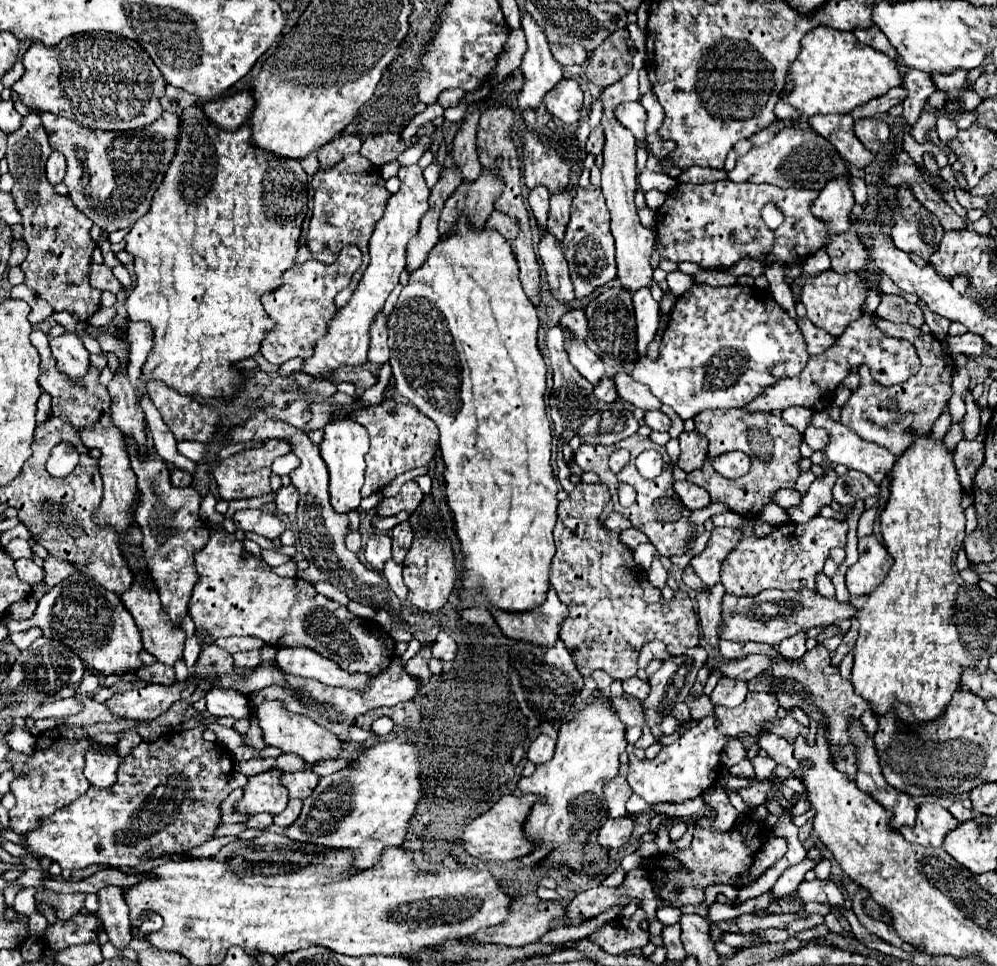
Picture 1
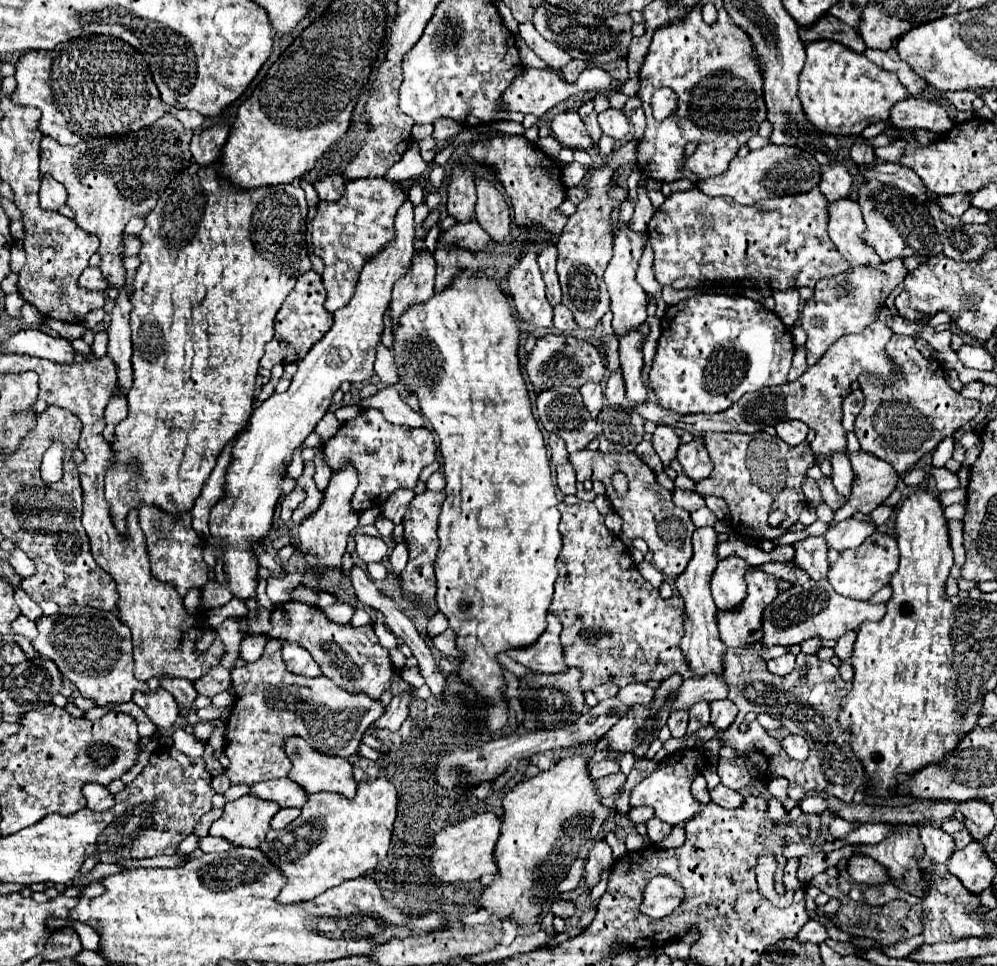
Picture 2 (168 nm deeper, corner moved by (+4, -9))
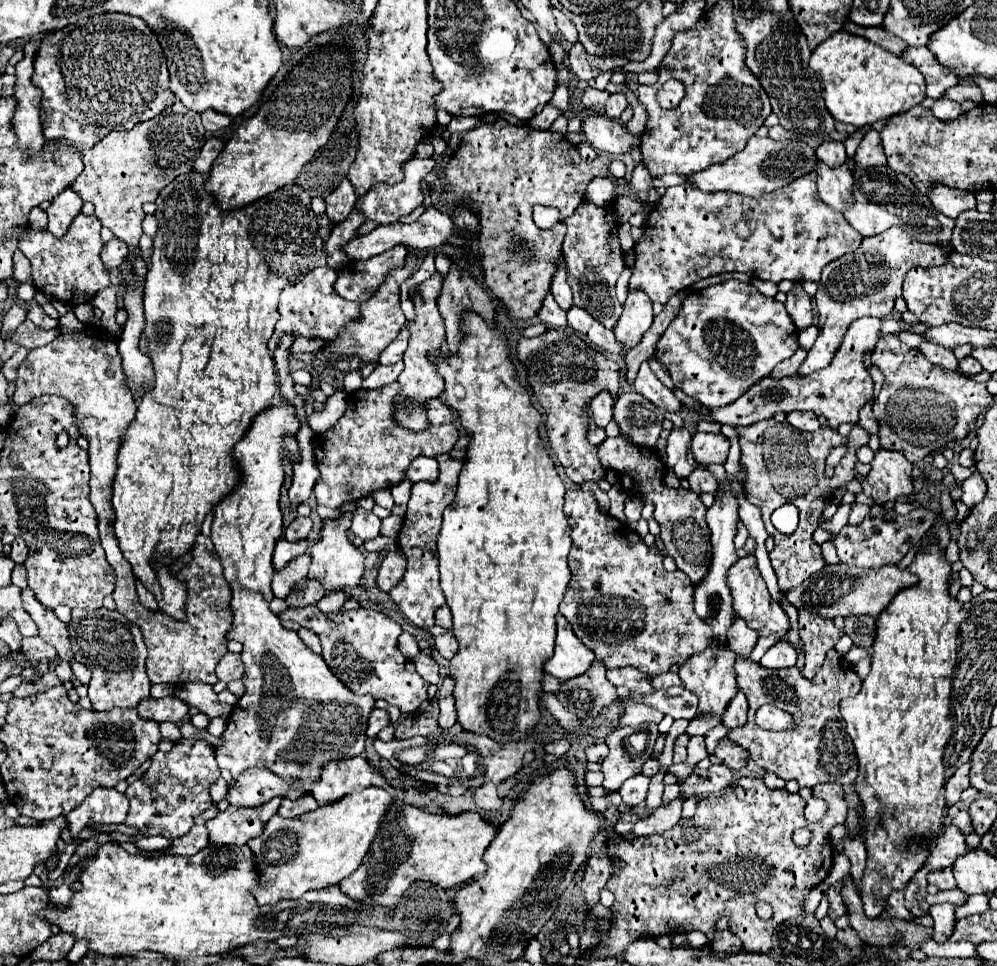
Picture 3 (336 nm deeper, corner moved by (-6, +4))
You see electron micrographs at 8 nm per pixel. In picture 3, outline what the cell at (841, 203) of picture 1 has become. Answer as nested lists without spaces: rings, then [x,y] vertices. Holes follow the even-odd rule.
[[[823,142],[817,150],[815,150],[817,158],[829,166],[839,166],[839,164],[845,164],[847,162],[847,156],[845,156],[845,146],[843,142]]]

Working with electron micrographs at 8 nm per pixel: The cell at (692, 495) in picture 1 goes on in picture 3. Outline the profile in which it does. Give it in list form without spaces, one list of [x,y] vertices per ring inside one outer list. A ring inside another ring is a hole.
[[[699,466],[693,470],[693,474],[687,478],[691,484],[691,490],[701,494],[701,492],[715,492],[719,486],[719,480],[713,472],[709,472],[705,466]]]

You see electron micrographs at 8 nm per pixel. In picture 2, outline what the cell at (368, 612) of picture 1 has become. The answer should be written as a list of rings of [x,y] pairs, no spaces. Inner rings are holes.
[[[335,603],[333,609],[331,607],[325,609],[325,615],[335,623],[349,623],[349,619],[353,615],[353,607],[349,607],[345,603]]]

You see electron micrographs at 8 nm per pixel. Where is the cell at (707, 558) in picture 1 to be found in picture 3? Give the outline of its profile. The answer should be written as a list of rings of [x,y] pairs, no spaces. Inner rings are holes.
[[[753,554],[737,560],[737,564],[729,570],[729,586],[731,586],[731,594],[733,594],[733,608],[735,608],[737,616],[747,622],[749,628],[757,630],[759,636],[775,636],[779,642],[785,640],[785,636],[791,630],[791,622],[787,618],[785,610],[771,598],[761,574],[759,574],[757,560]]]

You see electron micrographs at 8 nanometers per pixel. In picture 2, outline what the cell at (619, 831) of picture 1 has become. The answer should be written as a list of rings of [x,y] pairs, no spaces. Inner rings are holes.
[[[603,839],[603,841],[597,841],[593,845],[593,849],[589,851],[589,857],[587,857],[587,865],[585,865],[585,881],[589,887],[595,887],[599,877],[601,877],[601,871],[605,867],[609,867],[613,861],[613,855],[611,855],[611,847],[609,843]]]

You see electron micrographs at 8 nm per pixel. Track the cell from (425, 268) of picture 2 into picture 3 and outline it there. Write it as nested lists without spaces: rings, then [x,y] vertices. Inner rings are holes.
[[[435,272],[429,280],[425,280],[419,286],[419,294],[413,296],[417,320],[409,322],[411,336],[409,336],[409,346],[403,354],[405,370],[397,378],[397,382],[401,384],[401,392],[395,398],[395,422],[403,424],[403,428],[407,428],[411,432],[423,432],[423,428],[429,426],[425,404],[427,404],[427,400],[439,398],[443,394],[443,378],[435,372],[435,362],[429,360],[429,352],[439,348],[441,342],[445,340],[445,324],[437,310],[437,296],[439,296],[441,284],[443,284],[443,278]]]

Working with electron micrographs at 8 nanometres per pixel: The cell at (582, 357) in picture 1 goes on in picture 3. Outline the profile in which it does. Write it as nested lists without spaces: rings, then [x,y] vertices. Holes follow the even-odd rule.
[[[609,392],[597,394],[591,402],[591,412],[593,412],[595,424],[599,428],[605,428],[613,418],[613,398],[611,398],[611,394]]]

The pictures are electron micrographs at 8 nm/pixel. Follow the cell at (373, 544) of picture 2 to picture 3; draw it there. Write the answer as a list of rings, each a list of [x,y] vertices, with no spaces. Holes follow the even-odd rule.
[[[345,504],[341,512],[343,514],[351,514],[351,530],[361,540],[371,540],[371,538],[379,536],[381,520],[373,512],[357,510],[357,504]]]

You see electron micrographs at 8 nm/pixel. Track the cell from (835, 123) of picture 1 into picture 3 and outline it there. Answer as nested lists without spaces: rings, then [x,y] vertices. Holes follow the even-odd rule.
[[[935,184],[935,188],[931,190],[931,204],[939,212],[943,212],[951,220],[955,220],[961,212],[975,208],[975,194],[973,192],[959,192],[959,190],[947,188],[943,184]]]

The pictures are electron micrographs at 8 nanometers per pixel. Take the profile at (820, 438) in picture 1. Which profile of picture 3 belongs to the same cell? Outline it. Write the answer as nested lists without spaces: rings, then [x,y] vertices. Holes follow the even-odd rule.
[[[859,318],[855,320],[847,334],[843,344],[839,346],[835,358],[831,364],[823,370],[817,370],[809,376],[791,376],[791,378],[763,378],[759,384],[753,384],[749,392],[745,392],[739,400],[733,404],[721,406],[711,410],[711,420],[721,424],[733,424],[733,426],[751,426],[761,420],[773,418],[777,412],[793,412],[793,410],[811,410],[819,416],[825,416],[831,428],[837,428],[843,422],[857,424],[859,410],[873,400],[873,380],[863,364],[865,352],[873,350],[879,340],[879,318]]]

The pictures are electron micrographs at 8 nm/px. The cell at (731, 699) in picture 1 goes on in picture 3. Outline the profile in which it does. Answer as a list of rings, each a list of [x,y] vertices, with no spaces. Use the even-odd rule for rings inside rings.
[[[739,690],[737,696],[731,700],[731,704],[727,706],[725,714],[723,714],[723,724],[727,728],[737,728],[737,726],[745,726],[747,724],[747,698],[743,696],[743,692]]]

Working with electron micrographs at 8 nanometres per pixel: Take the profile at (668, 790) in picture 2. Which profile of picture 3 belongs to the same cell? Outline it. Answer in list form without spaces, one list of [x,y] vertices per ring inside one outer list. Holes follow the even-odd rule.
[[[639,774],[639,776],[629,778],[619,790],[619,794],[623,798],[623,804],[629,806],[629,808],[639,806],[647,796],[647,788],[649,788],[649,778],[647,776]]]

